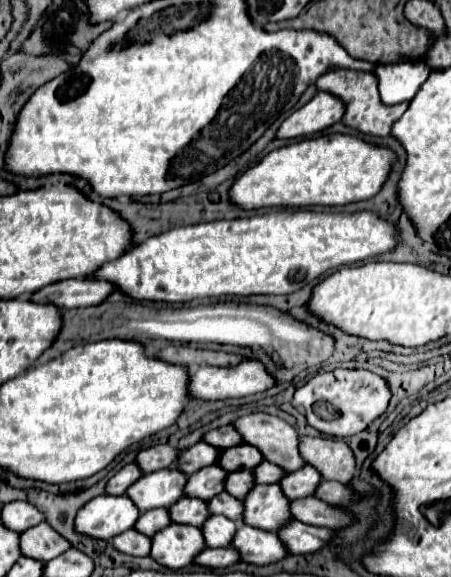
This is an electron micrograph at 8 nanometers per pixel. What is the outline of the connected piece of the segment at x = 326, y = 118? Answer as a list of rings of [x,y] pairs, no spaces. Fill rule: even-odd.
[[[317,93],[307,105],[293,111],[279,127],[277,139],[297,139],[321,133],[343,117],[345,105],[329,93]]]

